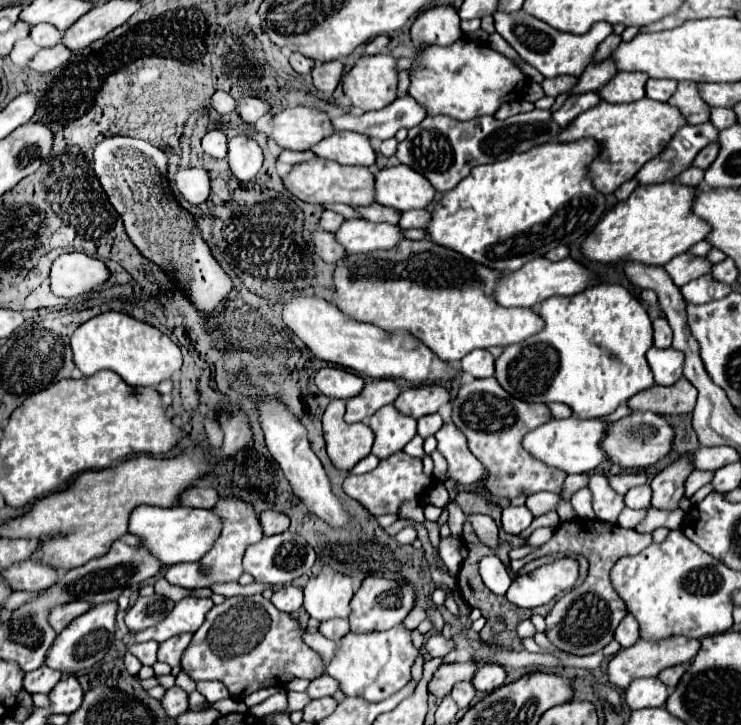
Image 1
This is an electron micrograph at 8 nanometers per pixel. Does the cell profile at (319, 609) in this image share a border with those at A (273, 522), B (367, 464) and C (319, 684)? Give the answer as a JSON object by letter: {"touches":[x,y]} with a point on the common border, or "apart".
{"A":"apart","B":"apart","C":"apart"}

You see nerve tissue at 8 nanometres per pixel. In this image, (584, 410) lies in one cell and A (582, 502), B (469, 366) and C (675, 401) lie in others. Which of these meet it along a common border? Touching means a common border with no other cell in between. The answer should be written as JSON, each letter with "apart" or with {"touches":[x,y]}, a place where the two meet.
{"A":"apart","B":{"touches":[493,368]},"C":{"touches":[637,393]}}

